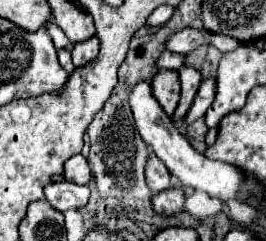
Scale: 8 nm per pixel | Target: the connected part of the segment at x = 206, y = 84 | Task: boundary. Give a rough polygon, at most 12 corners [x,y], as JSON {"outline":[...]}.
{"outline":[[204,78],[186,124],[202,118],[216,98],[216,78]]}

